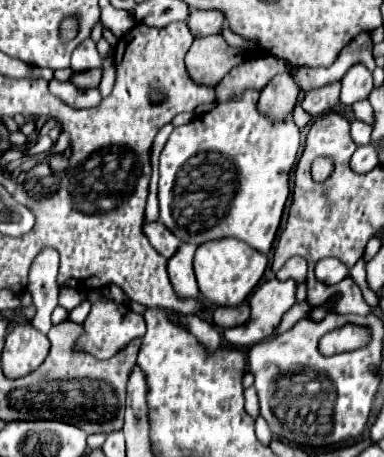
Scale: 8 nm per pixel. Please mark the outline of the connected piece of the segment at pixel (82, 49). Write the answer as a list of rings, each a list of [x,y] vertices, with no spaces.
[[[85,39],[83,43],[79,43],[71,55],[71,69],[73,71],[85,71],[85,69],[93,69],[101,65],[101,57],[99,51],[95,47],[93,39]]]

